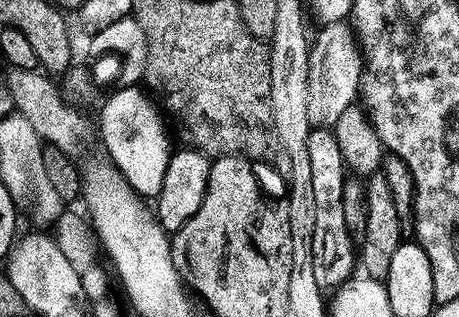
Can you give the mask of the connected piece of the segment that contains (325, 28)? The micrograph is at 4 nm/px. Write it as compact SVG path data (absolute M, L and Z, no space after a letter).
M344 20L342 22L330 22L323 24L320 28L320 31L315 39L313 38L313 41L311 42L310 46L310 53L309 53L309 95L310 98L308 99L308 119L311 123L311 126L315 127L326 127L331 128L334 127L340 119L345 118L345 115L349 112L347 111L348 107L351 105L354 97L357 98L357 95L359 94L360 89L360 82L363 79L363 52L361 51L361 48L359 46L359 42L356 38L355 30L353 29L353 26L347 21Z

